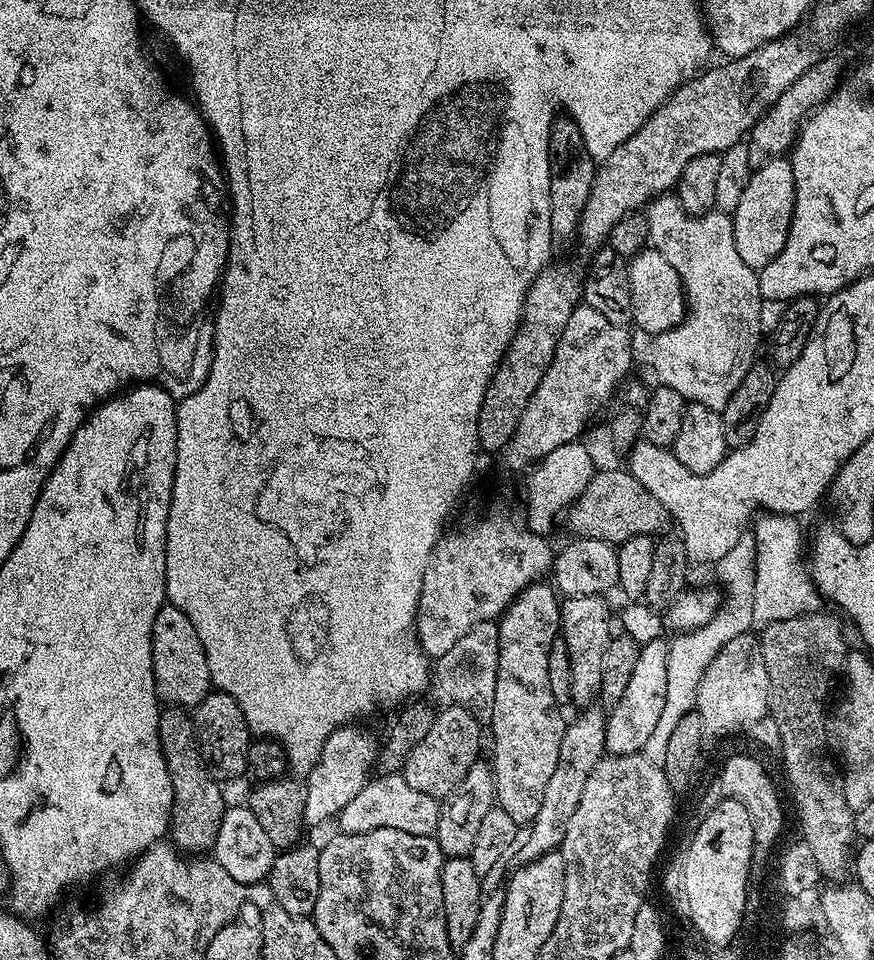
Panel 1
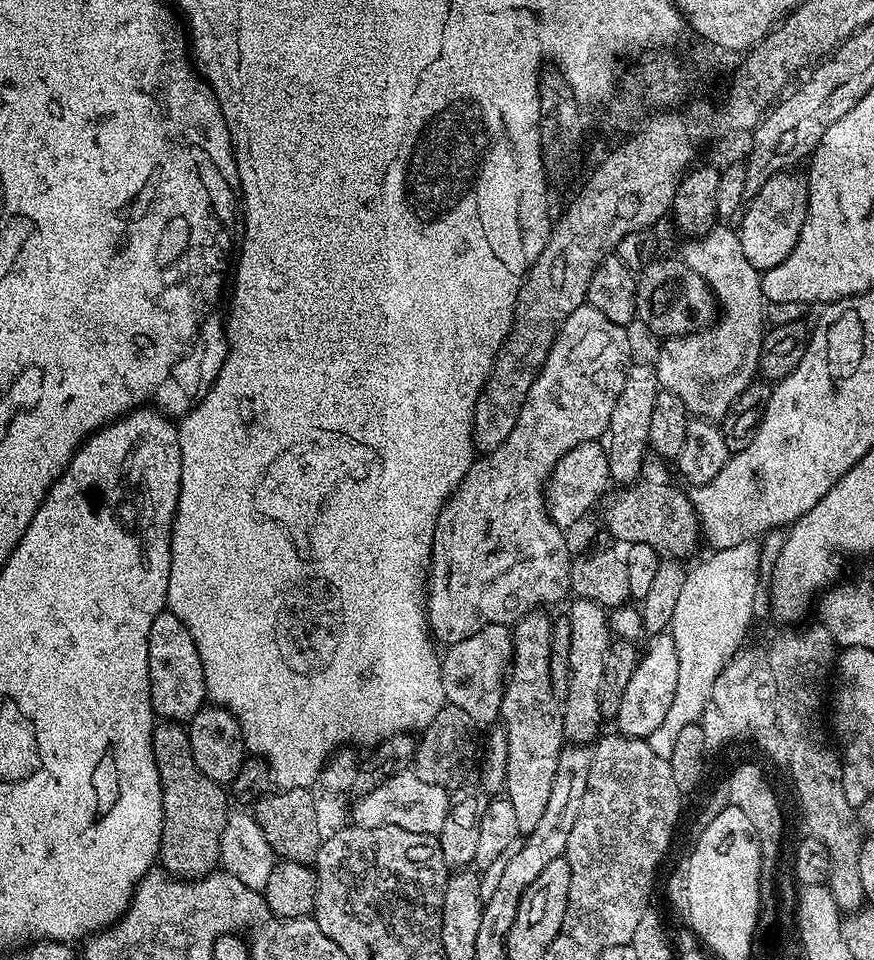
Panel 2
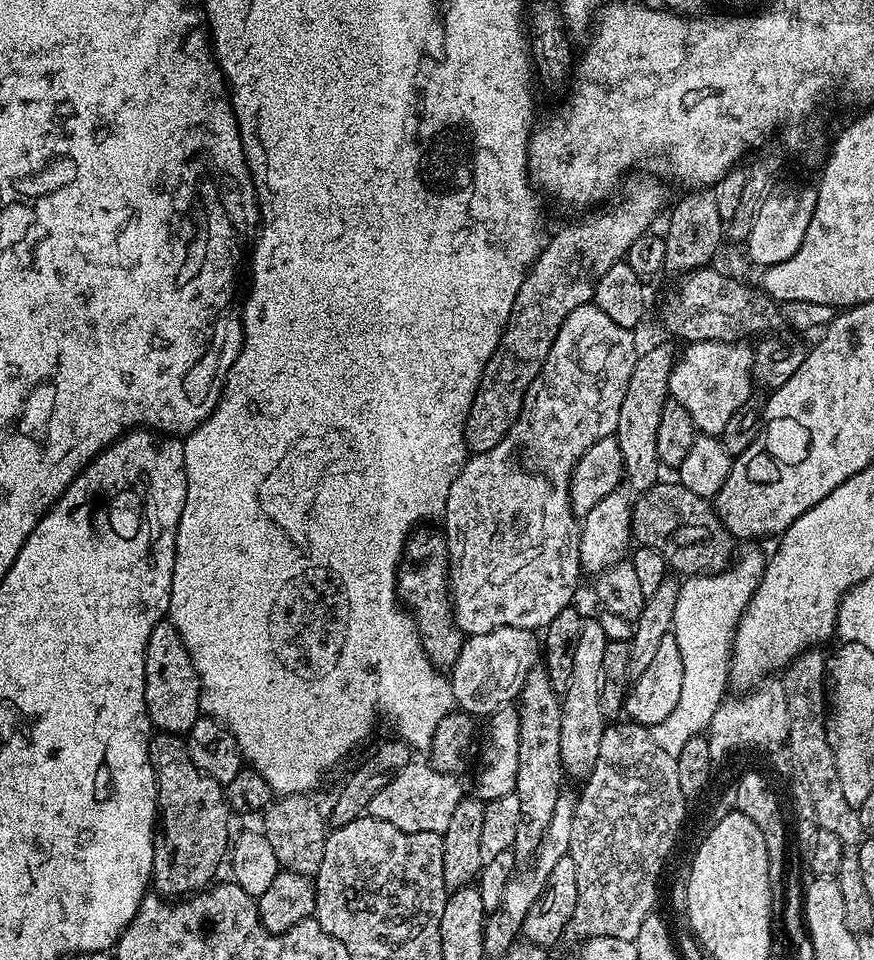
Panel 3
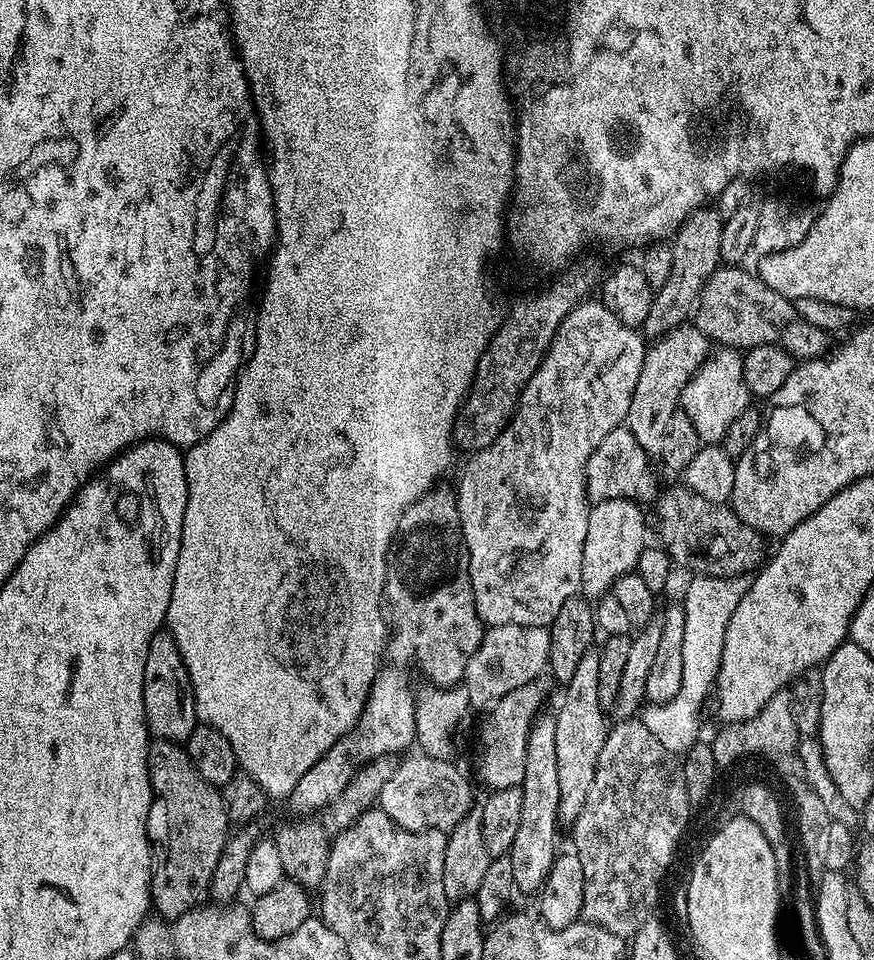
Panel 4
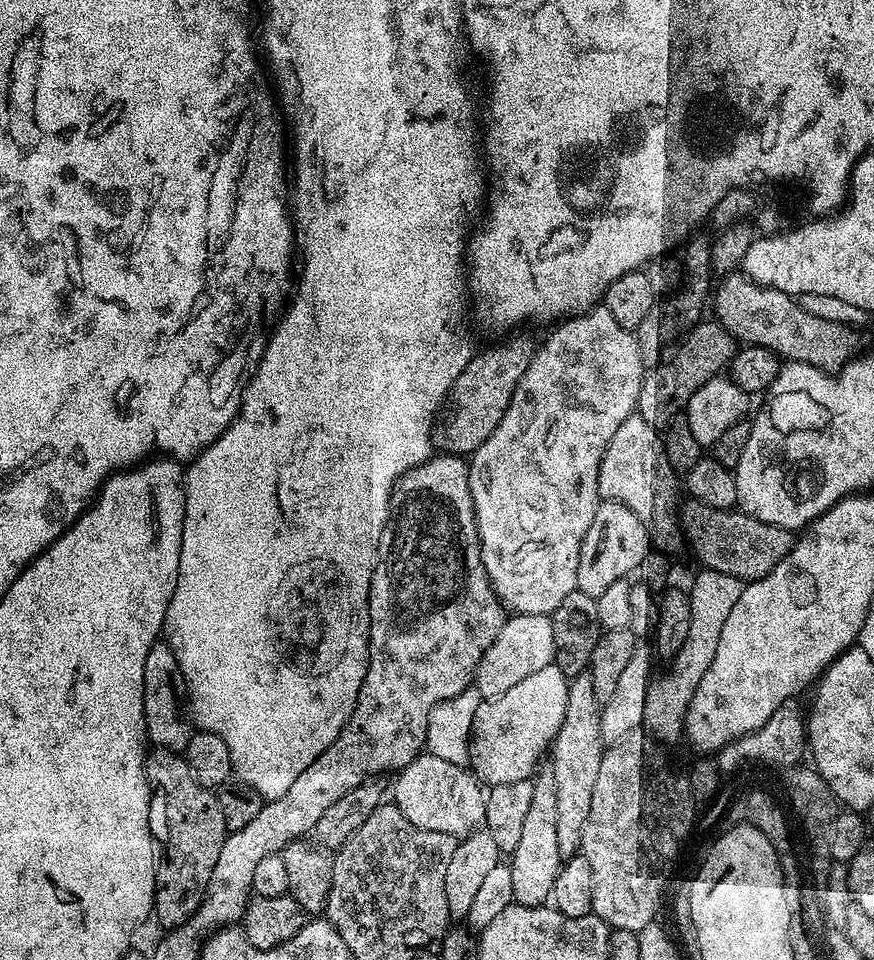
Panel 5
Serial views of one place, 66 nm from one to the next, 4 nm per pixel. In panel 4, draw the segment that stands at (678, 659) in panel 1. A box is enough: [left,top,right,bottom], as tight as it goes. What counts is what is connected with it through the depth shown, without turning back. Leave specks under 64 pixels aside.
[642,575,748,754]

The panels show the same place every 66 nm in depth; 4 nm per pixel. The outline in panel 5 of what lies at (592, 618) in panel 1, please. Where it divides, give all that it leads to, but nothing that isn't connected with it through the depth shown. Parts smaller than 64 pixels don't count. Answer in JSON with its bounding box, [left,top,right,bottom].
[550,671,606,858]

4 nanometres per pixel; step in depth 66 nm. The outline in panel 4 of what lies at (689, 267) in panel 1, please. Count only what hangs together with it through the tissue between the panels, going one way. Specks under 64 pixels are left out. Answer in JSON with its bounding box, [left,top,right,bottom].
[679,347,750,444]

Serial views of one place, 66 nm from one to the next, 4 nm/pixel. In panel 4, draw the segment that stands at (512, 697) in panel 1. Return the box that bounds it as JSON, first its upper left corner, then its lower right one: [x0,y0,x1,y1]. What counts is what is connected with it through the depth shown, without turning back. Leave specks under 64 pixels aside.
[508,714,562,893]

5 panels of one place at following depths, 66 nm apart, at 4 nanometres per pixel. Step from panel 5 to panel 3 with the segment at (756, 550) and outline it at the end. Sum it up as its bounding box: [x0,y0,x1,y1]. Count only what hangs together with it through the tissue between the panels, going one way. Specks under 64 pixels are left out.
[632,482,734,577]

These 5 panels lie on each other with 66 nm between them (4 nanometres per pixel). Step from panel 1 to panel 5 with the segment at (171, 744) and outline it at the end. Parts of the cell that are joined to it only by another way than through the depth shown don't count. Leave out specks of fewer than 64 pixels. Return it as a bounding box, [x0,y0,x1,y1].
[144,747,229,930]

